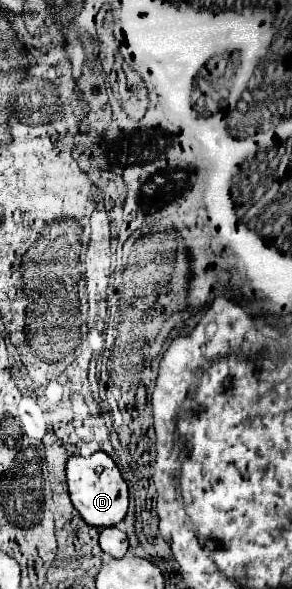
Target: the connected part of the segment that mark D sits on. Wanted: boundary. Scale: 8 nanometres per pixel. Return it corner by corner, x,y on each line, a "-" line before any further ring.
97,451
87,459
81,455
71,457
67,461
67,485
75,509
89,525
103,529
103,527
115,527
117,523
123,521
129,505
127,483
123,481
115,461
105,451

